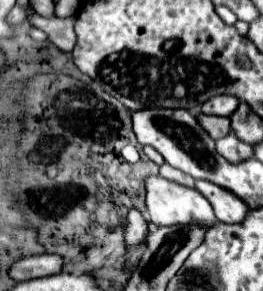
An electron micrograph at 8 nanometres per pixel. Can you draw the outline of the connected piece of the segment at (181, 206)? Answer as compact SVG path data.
M148 177L146 179L146 207L148 207L148 221L156 227L170 227L170 225L200 225L200 227L214 227L218 223L212 205L196 191L164 177Z

